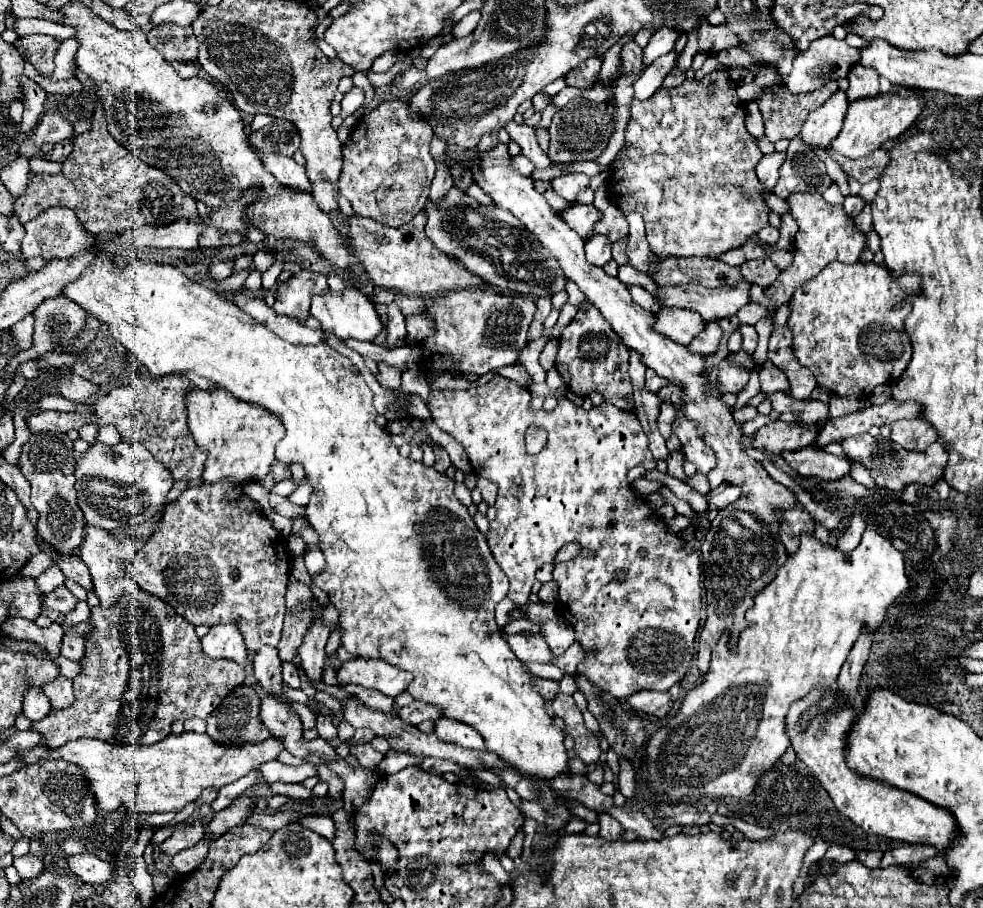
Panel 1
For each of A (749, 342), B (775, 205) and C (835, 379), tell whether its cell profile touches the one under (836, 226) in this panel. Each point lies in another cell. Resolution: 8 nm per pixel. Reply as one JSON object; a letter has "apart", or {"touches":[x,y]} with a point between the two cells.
{"A":"apart","B":{"touches":[787,206]},"C":{"touches":[820,271]}}

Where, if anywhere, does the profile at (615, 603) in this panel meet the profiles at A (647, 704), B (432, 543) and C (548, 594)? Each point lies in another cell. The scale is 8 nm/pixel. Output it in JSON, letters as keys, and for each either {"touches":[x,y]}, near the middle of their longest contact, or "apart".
{"A":{"touches":[645,689]},"B":{"touches":[498,565]},"C":{"touches":[557,590]}}

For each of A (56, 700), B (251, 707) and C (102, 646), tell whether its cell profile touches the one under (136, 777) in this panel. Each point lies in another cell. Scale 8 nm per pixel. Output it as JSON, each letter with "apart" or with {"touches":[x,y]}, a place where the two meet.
{"A":"apart","B":{"touches":[234,743]},"C":{"touches":[104,740]}}

